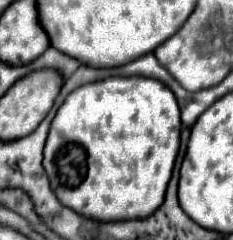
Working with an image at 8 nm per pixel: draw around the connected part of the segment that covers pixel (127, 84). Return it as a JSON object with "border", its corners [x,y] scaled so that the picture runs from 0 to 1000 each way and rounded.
{"border":[[[459,321],[330,363],[253,446],[185,696],[253,838],[416,913],[614,913],[691,846],[768,629],[777,463],[742,379],[657,321]]]}

